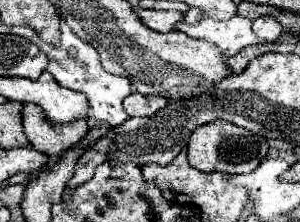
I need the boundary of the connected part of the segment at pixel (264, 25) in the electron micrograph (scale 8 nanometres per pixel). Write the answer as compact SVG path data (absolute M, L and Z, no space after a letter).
M258 18L252 22L252 30L260 42L276 42L282 34L282 26L276 18Z

